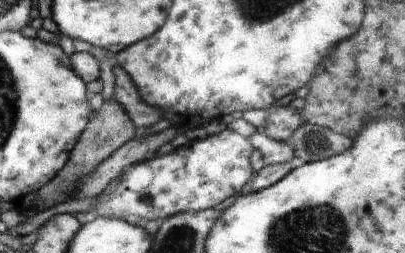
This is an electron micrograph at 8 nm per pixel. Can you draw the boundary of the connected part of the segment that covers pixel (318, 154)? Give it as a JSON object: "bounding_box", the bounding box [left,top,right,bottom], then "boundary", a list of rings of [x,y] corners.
{"bounding_box":[289,122,353,163],"boundary":[[[303,122],[289,141],[294,148],[295,157],[304,163],[313,163],[336,154],[343,154],[353,146],[351,140],[330,128]]]}

